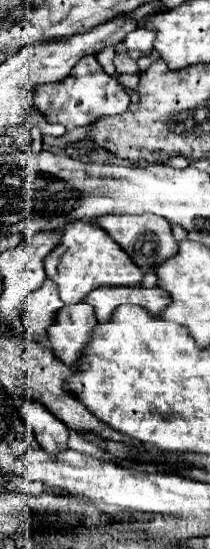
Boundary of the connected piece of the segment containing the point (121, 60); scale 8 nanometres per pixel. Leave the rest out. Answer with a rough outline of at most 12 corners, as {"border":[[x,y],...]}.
{"border":[[116,55],[118,73],[140,73],[138,63],[128,55]]}

